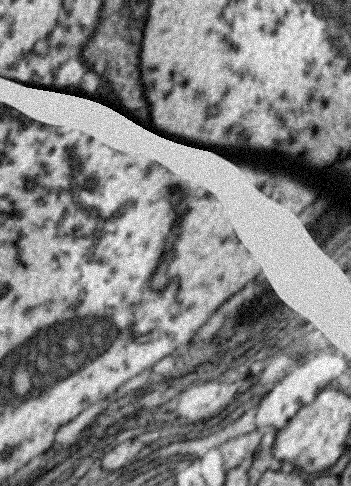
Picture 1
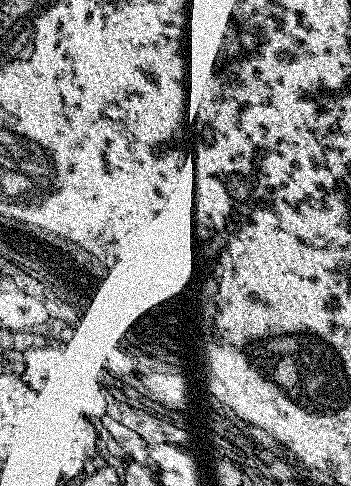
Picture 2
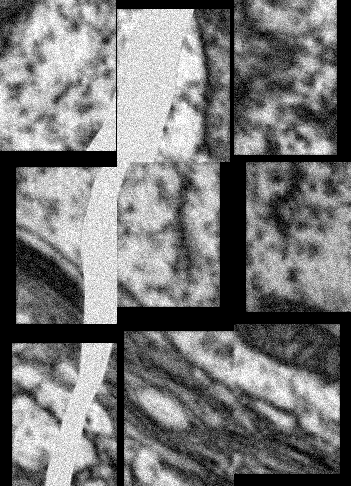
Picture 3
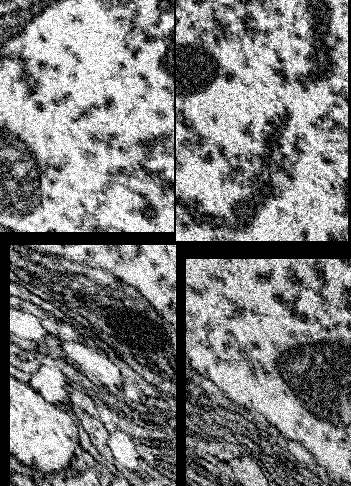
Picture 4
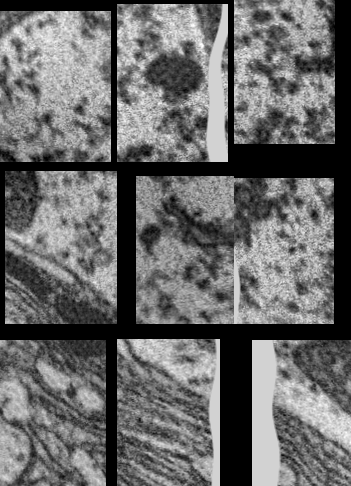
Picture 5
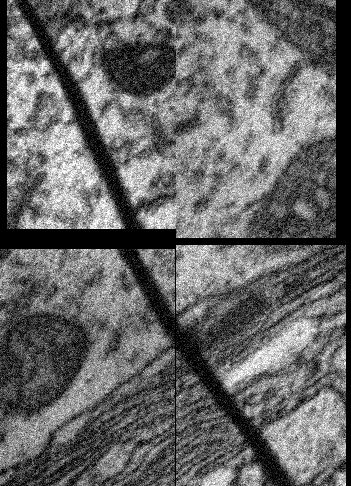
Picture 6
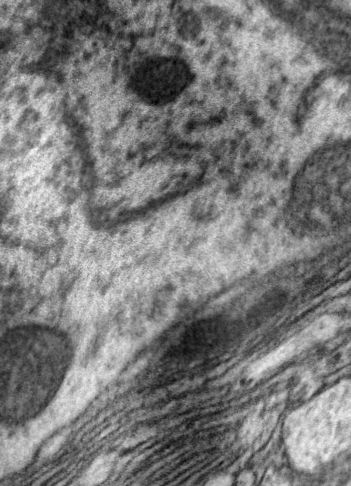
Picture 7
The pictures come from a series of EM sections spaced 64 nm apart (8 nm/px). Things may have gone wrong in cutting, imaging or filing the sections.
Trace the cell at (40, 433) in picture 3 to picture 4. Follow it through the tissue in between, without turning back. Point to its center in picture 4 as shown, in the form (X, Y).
(39, 433)

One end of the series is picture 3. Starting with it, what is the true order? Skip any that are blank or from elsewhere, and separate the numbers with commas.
3, 1, 2, 5, 4, 7, 6

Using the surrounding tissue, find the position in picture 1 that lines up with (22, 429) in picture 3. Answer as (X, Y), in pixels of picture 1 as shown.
(325, 426)

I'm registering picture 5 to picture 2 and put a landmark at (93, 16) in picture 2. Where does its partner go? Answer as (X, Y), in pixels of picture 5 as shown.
(63, 35)

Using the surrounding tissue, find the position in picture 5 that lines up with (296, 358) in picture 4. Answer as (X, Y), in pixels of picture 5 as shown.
(322, 353)

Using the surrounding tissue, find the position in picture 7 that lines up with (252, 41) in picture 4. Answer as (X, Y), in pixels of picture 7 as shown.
(107, 51)

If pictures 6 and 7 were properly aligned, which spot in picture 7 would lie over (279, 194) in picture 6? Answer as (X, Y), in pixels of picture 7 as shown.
(297, 195)

